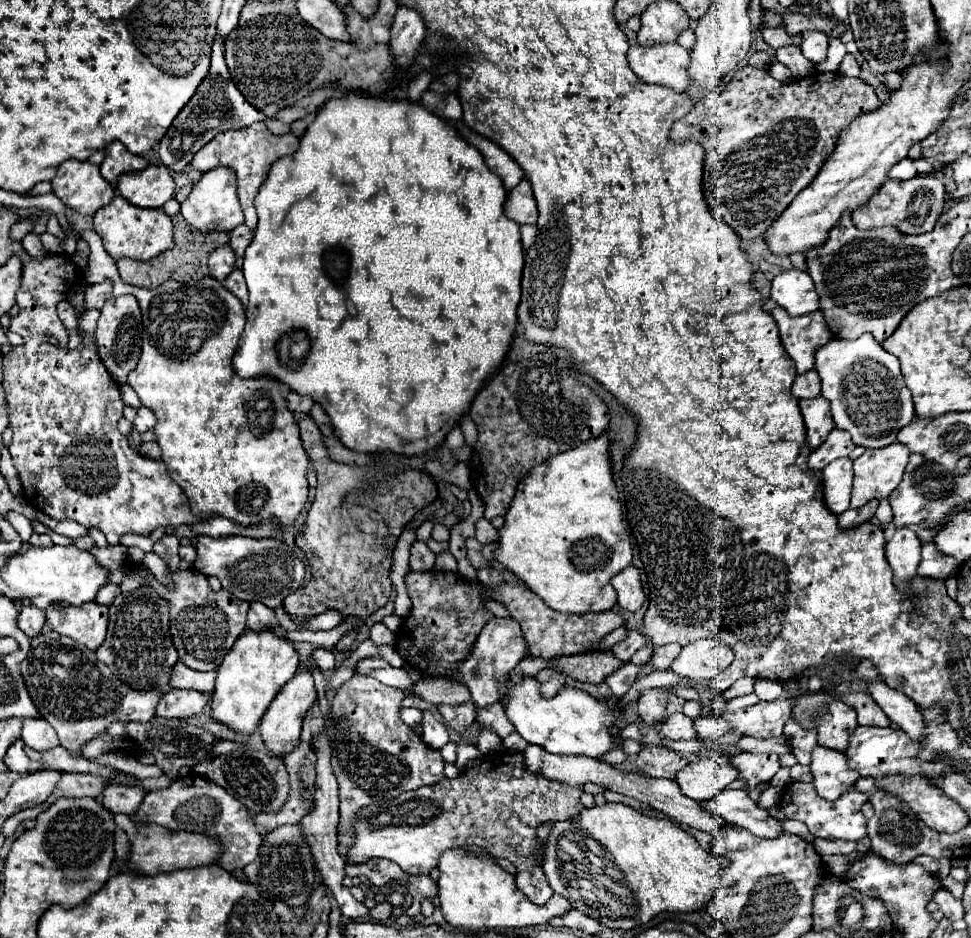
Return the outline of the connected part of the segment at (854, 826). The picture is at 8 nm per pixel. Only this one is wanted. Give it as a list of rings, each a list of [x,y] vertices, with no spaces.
[[[796,784],[794,788],[786,788],[780,808],[786,814],[786,818],[800,820],[808,826],[810,834],[814,838],[834,838],[834,840],[860,840],[866,836],[866,818],[862,814],[862,804],[868,800],[868,796],[856,788],[850,788],[840,796],[840,800],[824,800],[814,792],[814,784]]]

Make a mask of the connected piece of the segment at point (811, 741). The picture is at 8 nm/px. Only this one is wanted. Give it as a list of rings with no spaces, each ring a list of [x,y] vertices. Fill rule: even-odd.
[[[788,720],[784,726],[784,736],[790,742],[790,750],[796,756],[800,764],[810,762],[810,752],[816,746],[816,732],[814,730],[802,730],[794,720]]]

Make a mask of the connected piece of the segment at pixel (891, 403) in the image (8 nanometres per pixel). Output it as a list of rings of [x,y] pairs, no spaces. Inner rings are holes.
[[[862,334],[856,340],[832,338],[816,350],[816,372],[822,382],[822,396],[830,400],[834,424],[848,430],[854,444],[888,446],[896,440],[896,432],[914,418],[912,394],[906,388],[898,358],[886,352],[872,334]]]

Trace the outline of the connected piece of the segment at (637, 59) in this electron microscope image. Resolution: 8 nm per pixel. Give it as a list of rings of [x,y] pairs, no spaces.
[[[640,44],[630,46],[628,62],[634,74],[648,84],[670,86],[678,92],[692,86],[688,76],[690,50],[676,44],[652,44],[642,48]]]

